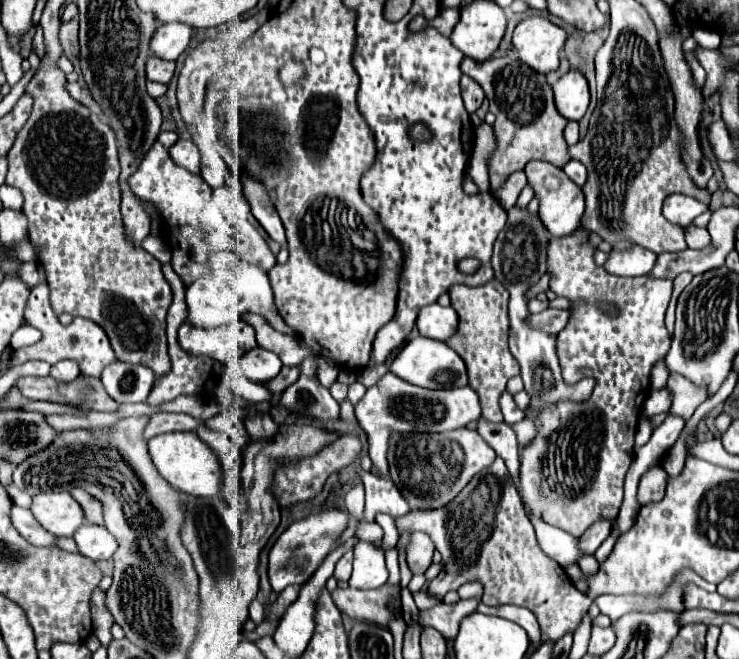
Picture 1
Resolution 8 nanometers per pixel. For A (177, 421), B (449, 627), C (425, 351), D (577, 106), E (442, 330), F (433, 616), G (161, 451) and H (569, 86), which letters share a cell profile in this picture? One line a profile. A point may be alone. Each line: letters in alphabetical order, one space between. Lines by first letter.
A
B F
C
D H
E
G

